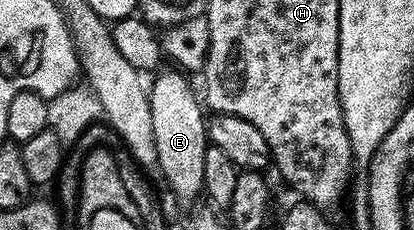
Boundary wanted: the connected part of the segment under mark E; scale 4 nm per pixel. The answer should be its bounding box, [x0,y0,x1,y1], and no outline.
[149,72,209,197]

